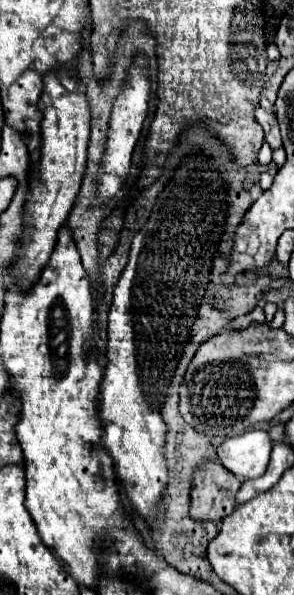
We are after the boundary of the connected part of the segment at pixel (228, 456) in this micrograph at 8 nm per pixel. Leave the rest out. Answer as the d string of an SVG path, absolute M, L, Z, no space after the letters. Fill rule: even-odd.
M252 429L242 435L226 439L218 447L218 459L236 477L256 479L266 471L270 463L270 451L272 439L268 431Z

